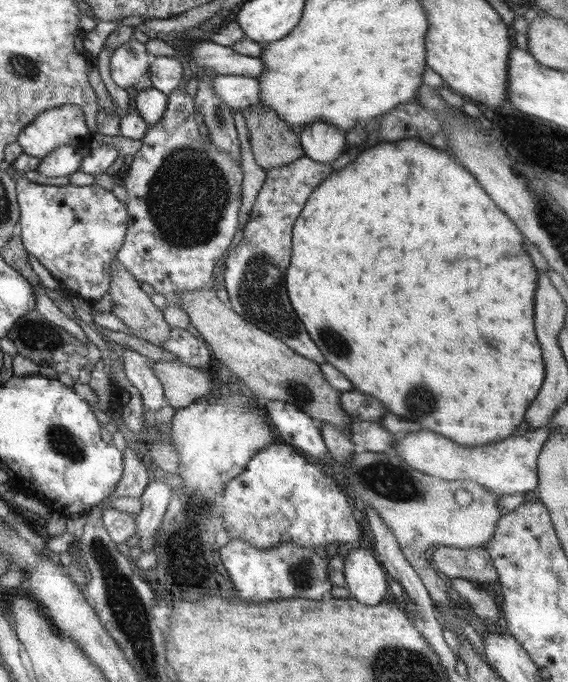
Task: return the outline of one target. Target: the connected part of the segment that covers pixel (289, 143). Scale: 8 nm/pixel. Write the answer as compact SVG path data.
M258 103L245 107L241 112L245 118L253 156L262 169L268 171L268 169L294 163L296 159L305 156L302 142L299 140L299 132L295 131L283 118L280 118L272 107Z

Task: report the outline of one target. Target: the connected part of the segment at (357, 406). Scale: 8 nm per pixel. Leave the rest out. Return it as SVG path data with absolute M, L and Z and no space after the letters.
M356 389L340 392L340 405L346 413L358 420L380 421L380 418L388 412L388 409L376 397Z

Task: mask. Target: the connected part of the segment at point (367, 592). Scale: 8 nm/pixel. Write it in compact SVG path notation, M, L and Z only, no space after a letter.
M358 547L352 549L344 558L344 576L347 582L346 588L350 591L353 600L358 600L360 604L368 604L368 606L377 606L382 603L384 596L388 594L388 582L386 582L386 574L382 570L382 566L378 564L379 560L374 558L374 550L366 550L366 548Z

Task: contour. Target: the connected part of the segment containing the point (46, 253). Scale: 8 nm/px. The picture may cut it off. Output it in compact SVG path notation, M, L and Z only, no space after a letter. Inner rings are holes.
M20 176L16 178L15 187L20 209L17 233L26 252L44 265L71 296L92 304L108 294L111 290L111 264L126 242L127 223L130 222L127 205L115 193L96 184L56 186L32 182Z

